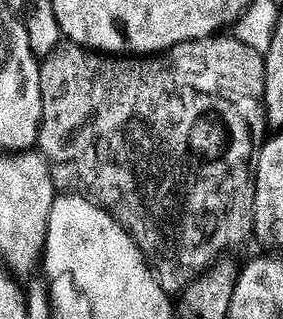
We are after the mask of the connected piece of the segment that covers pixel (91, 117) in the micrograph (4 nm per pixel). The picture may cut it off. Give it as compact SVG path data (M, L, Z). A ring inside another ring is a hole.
M222 33L219 35L212 35L209 39L196 39L190 43L180 43L175 45L169 51L162 51L156 55L148 57L114 57L96 51L90 51L87 47L80 47L78 43L71 43L68 41L62 42L61 46L56 47L51 54L46 57L41 63L41 96L43 97L43 117L41 118L41 131L37 134L37 142L39 150L44 155L45 160L49 163L49 168L53 174L53 182L57 184L62 192L70 195L82 195L84 199L89 199L91 202L97 204L98 207L105 208L110 215L114 215L120 222L121 226L136 240L143 254L148 258L154 259L157 257L159 261L155 264L158 281L163 290L169 295L176 295L184 292L194 280L205 274L214 263L218 262L224 255L225 251L233 249L251 239L254 234L254 207L255 207L255 185L257 180L255 178L255 143L253 147L253 134L256 131L266 130L267 124L265 122L265 57L264 54L256 52L255 49L248 48L243 41L234 38L232 34ZM137 171L143 171L141 180L137 179Z

